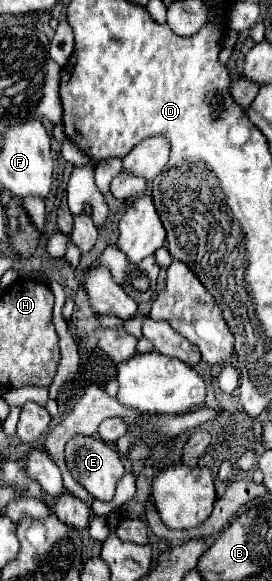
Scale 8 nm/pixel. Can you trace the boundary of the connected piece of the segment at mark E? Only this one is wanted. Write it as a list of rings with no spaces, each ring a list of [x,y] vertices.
[[[79,434],[73,440],[69,440],[67,446],[65,446],[65,460],[67,460],[71,476],[93,498],[103,500],[103,502],[109,502],[113,498],[115,486],[117,486],[119,478],[125,474],[125,468],[123,468],[123,462],[121,462],[119,454],[109,444],[105,444],[101,438],[97,438],[97,436],[81,436]]]

